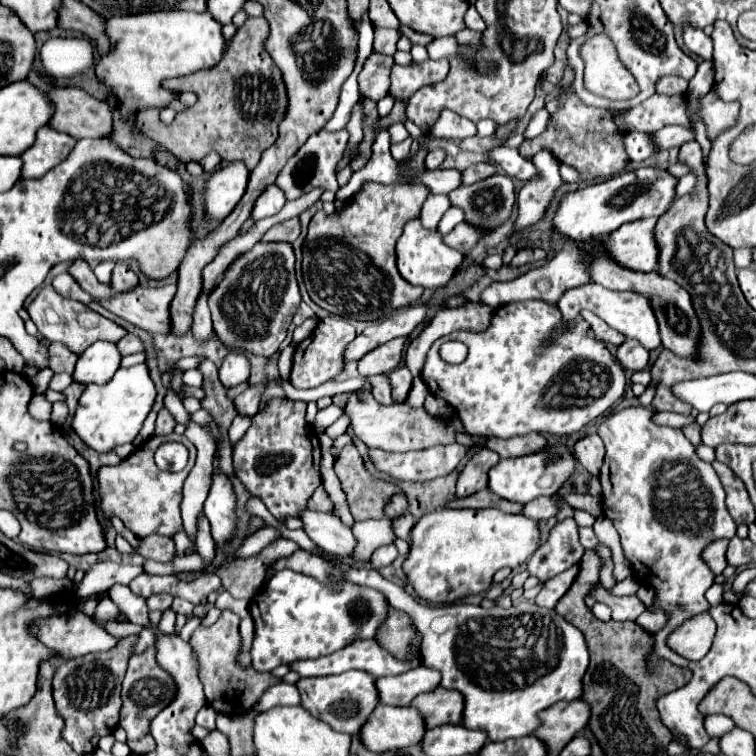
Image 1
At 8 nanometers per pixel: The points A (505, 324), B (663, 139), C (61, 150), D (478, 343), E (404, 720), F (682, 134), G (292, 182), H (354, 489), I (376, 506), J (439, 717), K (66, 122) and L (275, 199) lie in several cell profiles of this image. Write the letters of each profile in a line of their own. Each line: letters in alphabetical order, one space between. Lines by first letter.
A D
B F
C
E
G
H I
J
K
L

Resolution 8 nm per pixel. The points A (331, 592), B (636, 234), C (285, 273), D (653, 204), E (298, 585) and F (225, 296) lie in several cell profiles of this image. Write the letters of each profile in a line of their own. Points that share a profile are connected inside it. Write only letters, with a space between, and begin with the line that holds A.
A E
B
C F
D

